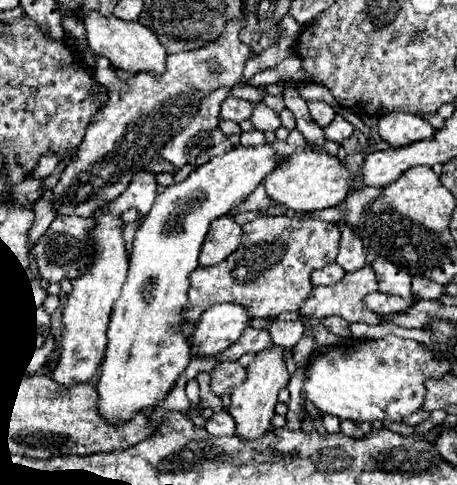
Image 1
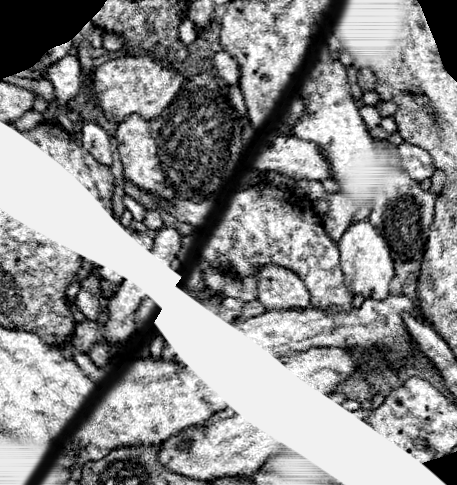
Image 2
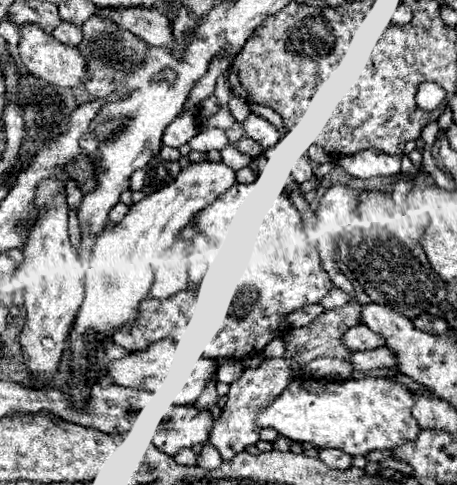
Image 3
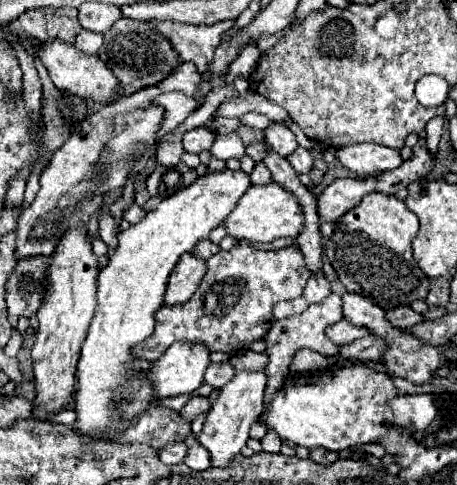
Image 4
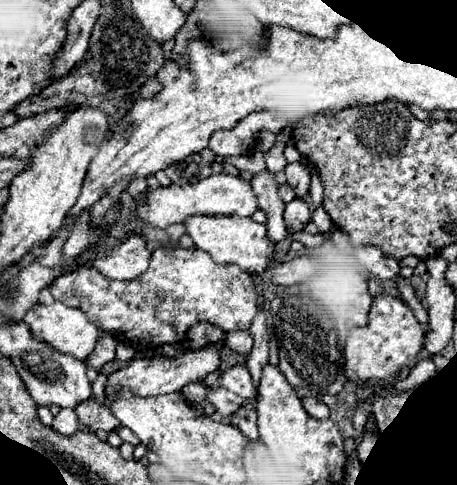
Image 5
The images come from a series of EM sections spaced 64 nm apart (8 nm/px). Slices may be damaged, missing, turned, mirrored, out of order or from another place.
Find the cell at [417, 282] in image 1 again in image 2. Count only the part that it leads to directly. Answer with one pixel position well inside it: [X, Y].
[226, 67]

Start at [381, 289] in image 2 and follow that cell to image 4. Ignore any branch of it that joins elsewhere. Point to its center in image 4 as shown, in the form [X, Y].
[182, 369]

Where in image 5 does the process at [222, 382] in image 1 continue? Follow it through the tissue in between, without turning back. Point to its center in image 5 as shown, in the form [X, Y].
[105, 352]

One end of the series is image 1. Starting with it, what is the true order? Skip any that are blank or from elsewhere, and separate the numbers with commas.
1, 4, 3, 5, 2

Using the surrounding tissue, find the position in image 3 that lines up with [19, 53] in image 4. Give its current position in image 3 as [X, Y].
[0, 48]

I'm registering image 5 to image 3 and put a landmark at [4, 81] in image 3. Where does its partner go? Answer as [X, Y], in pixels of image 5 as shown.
[105, 11]

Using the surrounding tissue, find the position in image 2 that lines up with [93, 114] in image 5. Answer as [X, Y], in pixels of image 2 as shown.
[170, 458]

